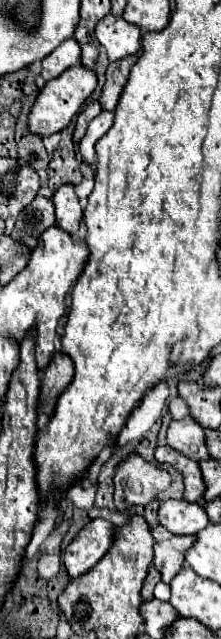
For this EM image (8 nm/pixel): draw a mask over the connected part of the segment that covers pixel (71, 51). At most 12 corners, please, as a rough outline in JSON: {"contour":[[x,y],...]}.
{"contour":[[66,39],[42,61],[44,81],[80,65],[78,41]]}

